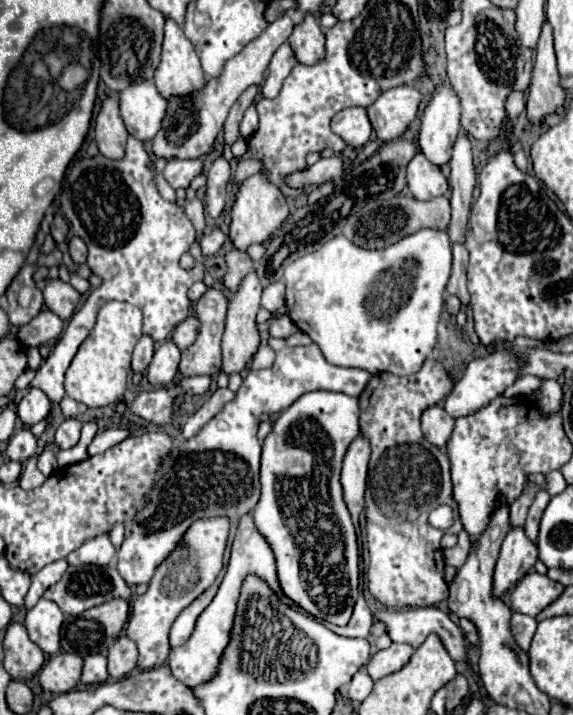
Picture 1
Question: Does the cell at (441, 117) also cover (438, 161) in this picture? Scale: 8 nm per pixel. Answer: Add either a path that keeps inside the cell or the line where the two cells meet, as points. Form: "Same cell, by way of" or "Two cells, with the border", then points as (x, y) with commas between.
Same cell, by way of (437, 149)

